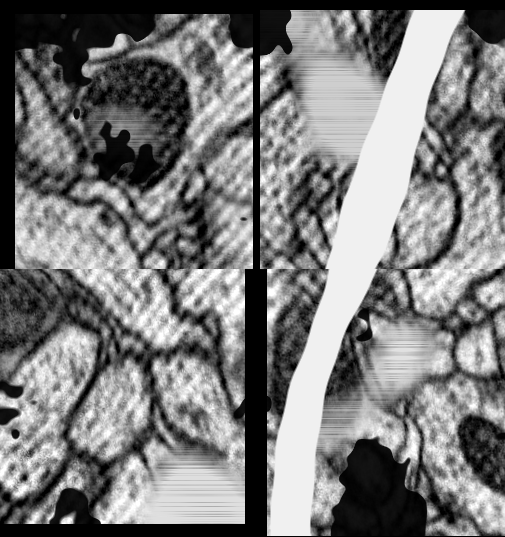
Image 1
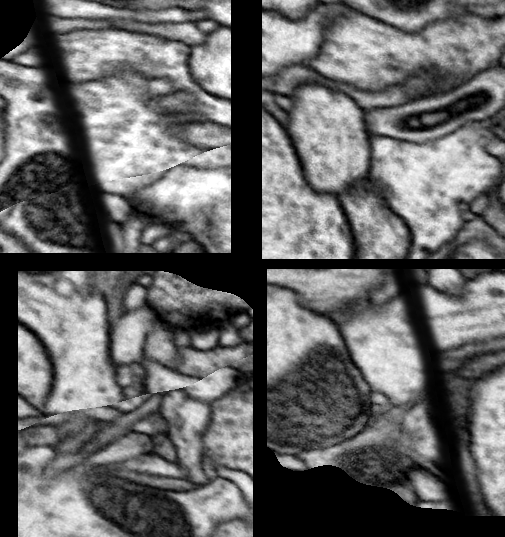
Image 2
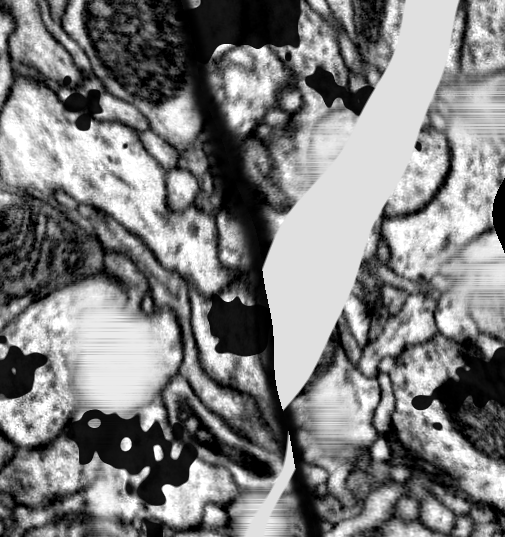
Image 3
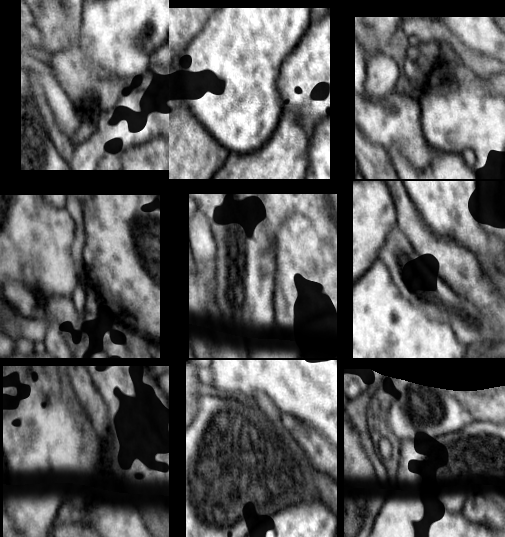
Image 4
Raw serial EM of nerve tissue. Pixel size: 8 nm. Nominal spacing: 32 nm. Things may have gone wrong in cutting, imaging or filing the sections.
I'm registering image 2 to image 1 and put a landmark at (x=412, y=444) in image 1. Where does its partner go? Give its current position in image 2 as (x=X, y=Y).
(x=245, y=484)

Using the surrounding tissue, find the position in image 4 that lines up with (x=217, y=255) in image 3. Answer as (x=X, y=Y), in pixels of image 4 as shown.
(x=424, y=134)

